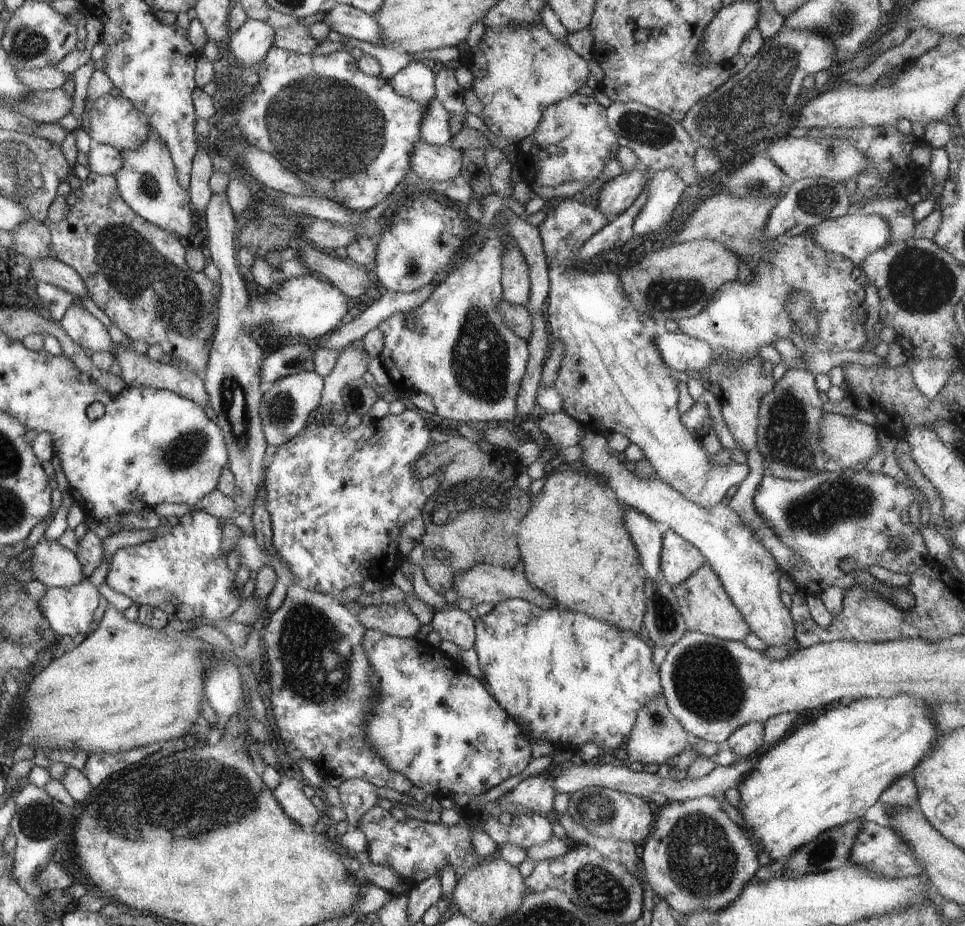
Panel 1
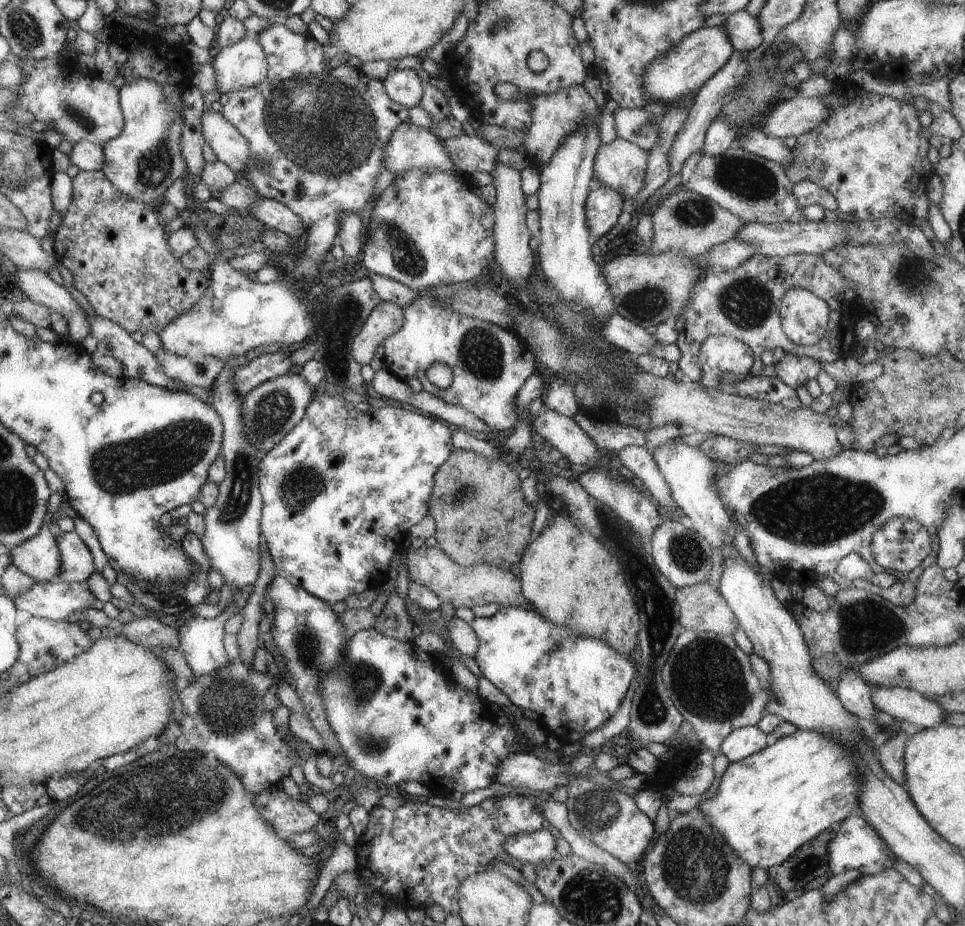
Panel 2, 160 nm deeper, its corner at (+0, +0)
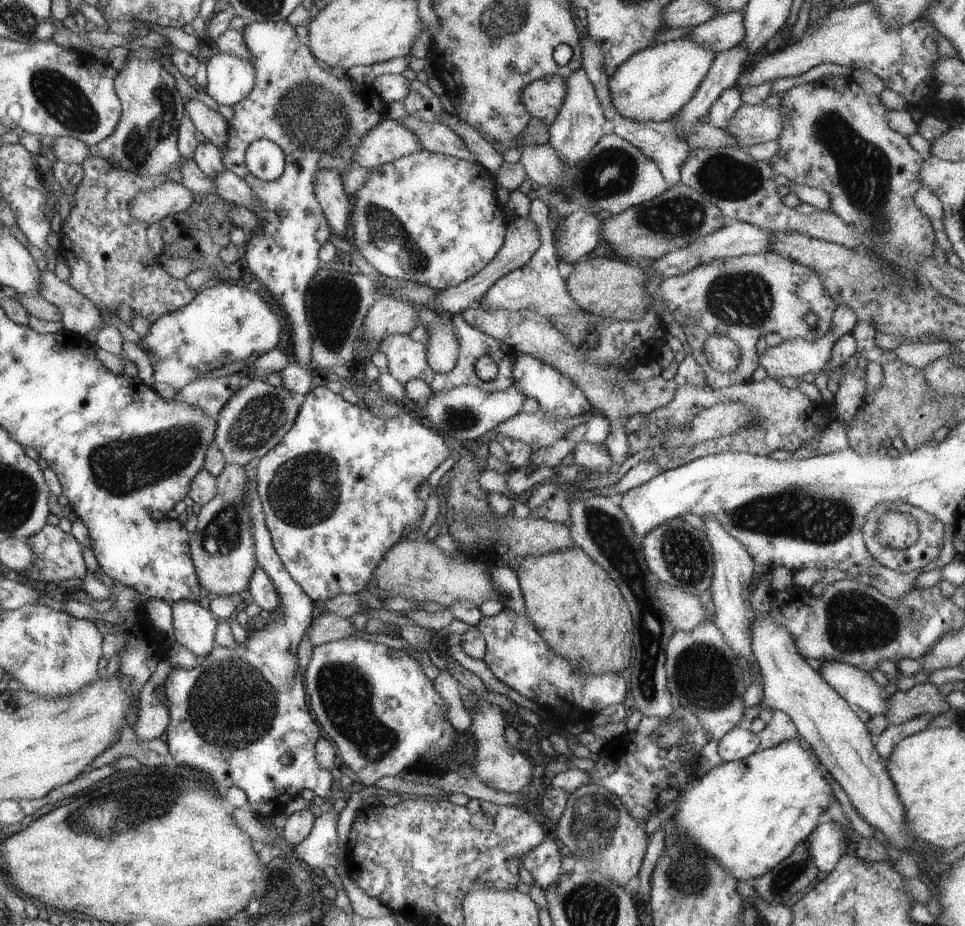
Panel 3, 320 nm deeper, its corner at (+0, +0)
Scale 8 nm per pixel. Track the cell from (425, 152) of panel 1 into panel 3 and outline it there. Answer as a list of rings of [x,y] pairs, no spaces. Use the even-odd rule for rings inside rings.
[[[390,119],[378,121],[355,146],[353,162],[362,168],[376,168],[419,151],[417,136],[403,124]]]

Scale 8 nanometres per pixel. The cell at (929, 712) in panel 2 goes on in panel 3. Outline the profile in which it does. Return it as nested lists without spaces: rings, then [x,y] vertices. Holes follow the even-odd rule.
[[[824,661],[818,672],[852,707],[866,710],[871,717],[887,713],[887,700],[891,694],[875,681],[875,674],[838,661]]]

